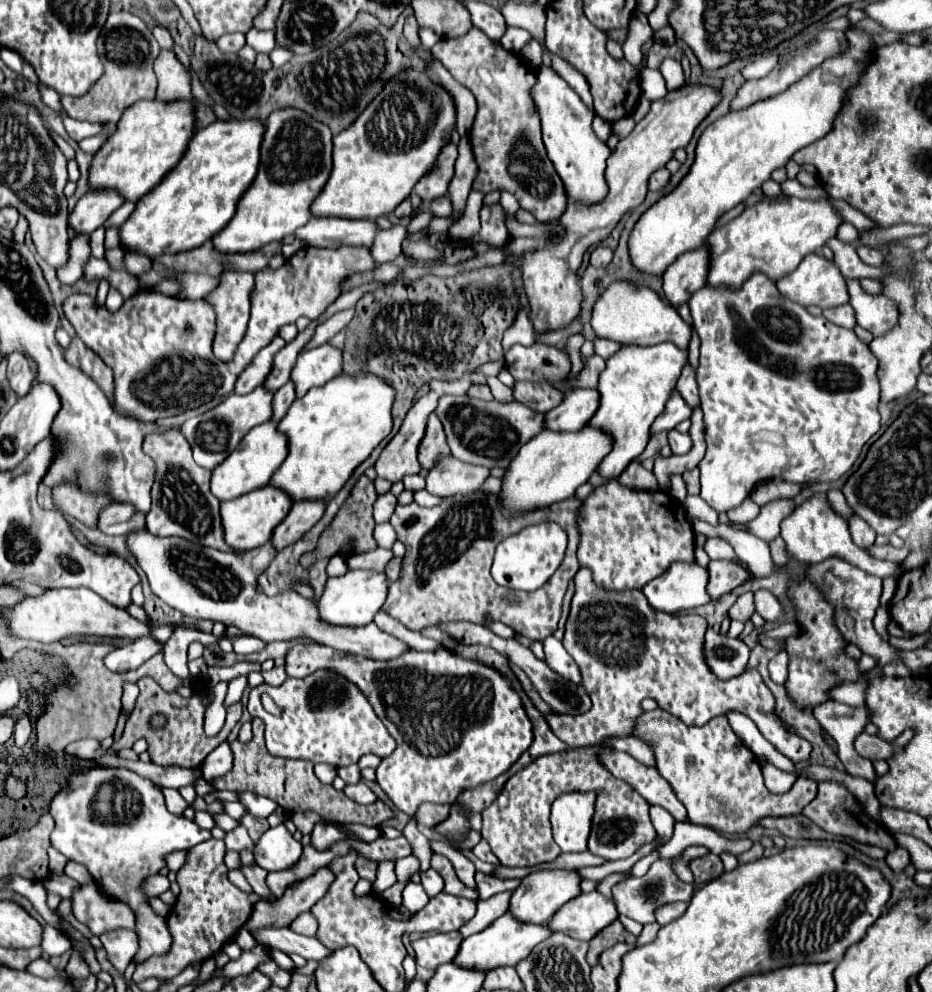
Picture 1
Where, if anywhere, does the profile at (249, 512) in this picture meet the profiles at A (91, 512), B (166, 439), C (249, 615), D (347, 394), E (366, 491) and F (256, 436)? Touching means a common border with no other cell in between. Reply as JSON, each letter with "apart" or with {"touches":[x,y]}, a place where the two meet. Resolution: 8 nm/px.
{"A":"apart","B":{"touches":[222,529]},"C":{"touches":[250,549]},"D":{"touches":[282,490]},"E":"apart","F":{"touches":[244,493]}}

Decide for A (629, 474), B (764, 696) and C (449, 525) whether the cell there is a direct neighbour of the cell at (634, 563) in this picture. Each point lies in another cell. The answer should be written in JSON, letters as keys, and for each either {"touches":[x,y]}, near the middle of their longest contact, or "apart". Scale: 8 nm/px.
{"A":{"touches":[636,489]},"B":{"touches":[604,587]},"C":{"touches":[578,534]}}

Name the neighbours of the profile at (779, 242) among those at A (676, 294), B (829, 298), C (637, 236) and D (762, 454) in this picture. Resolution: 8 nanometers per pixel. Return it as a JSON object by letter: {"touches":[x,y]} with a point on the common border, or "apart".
{"A":{"touches":[708,262]},"B":{"touches":[797,266]},"C":{"touches":[709,234]},"D":{"touches":[743,282]}}

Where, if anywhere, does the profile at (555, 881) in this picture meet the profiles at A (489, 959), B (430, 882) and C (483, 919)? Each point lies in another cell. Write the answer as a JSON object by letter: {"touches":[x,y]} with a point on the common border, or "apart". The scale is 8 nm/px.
{"A":{"touches":[524,921]},"B":"apart","C":{"touches":[509,901]}}

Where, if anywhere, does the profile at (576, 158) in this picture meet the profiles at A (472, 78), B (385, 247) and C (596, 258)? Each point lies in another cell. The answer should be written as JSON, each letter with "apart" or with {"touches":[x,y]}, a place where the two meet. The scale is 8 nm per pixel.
{"A":{"touches":[542,139]},"B":"apart","C":"apart"}

